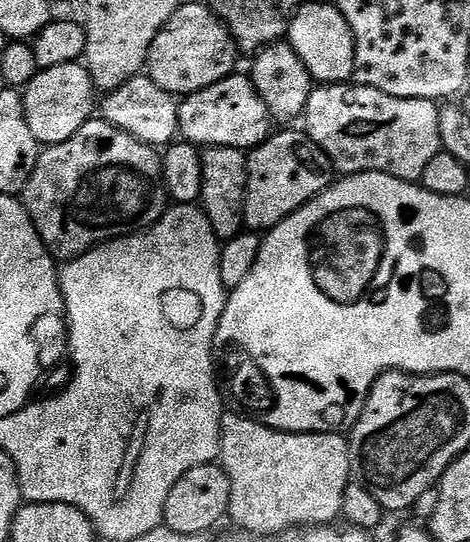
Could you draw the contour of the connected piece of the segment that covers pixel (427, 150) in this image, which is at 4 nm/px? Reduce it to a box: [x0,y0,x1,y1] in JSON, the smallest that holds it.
[304,83,442,180]

